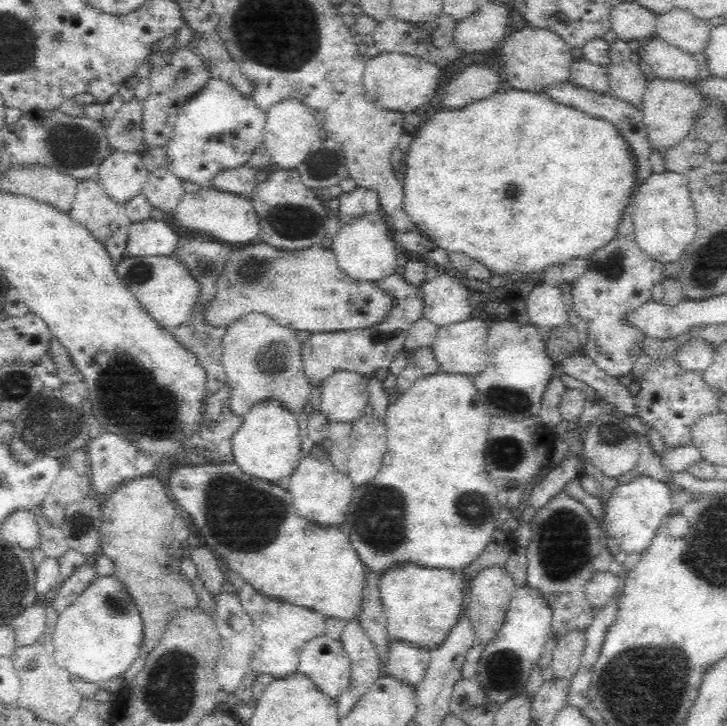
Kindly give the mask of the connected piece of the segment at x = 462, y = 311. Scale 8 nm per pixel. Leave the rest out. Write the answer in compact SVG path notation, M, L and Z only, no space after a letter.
M439 274L421 285L418 290L422 302L421 318L439 327L469 318L472 308L468 296L456 281L448 274Z

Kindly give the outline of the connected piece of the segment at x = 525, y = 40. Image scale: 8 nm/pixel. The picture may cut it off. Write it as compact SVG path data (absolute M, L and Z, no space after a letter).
M524 28L514 34L506 34L502 40L504 72L507 74L508 86L532 93L548 93L554 86L567 85L570 69L575 61L561 38L553 32L542 29Z

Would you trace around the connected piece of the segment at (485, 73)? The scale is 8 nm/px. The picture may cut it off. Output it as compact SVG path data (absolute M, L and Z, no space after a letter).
M473 63L451 76L450 82L440 87L439 96L446 107L463 107L502 88L500 74L493 65Z

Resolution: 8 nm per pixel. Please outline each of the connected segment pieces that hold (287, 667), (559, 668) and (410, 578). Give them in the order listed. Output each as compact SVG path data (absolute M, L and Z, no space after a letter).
M246 580L240 588L236 589L244 612L252 621L252 644L249 652L249 663L243 676L243 681L233 693L233 698L248 702L252 690L252 682L258 674L270 674L275 679L297 674L300 664L300 650L303 644L312 638L324 635L326 617L316 611L296 606L294 603L284 601L280 597L256 590L250 581Z
M582 632L565 634L560 637L552 650L552 662L550 662L550 676L553 680L570 680L576 672L584 639Z
M410 564L381 572L379 597L390 636L426 652L442 646L464 614L463 579L460 569L421 569Z

